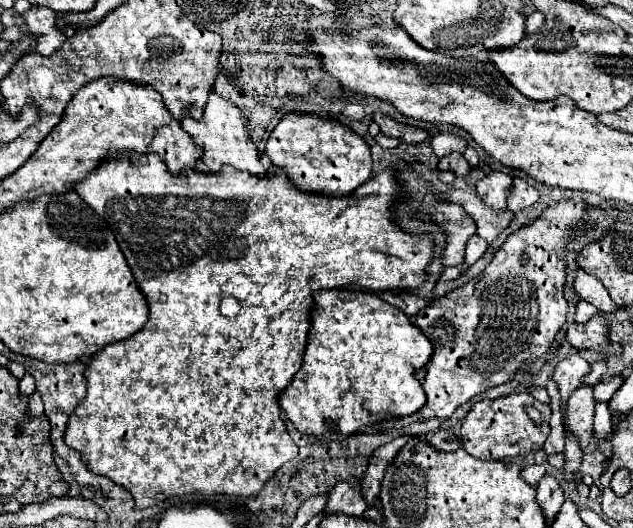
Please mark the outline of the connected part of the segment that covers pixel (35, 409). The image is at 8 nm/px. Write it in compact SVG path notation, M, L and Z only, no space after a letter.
M34 391L30 397L28 397L28 411L26 415L44 415L44 405L42 405L42 397L38 391Z

